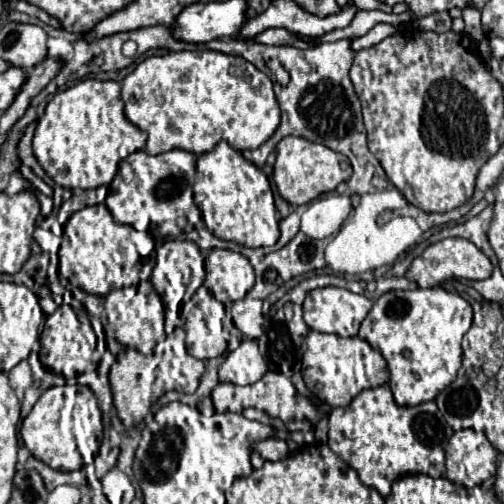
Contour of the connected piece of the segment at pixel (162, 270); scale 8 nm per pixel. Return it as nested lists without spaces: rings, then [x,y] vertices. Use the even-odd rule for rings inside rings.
[[[171,239],[165,241],[159,249],[157,249],[157,261],[153,267],[153,275],[151,275],[151,283],[155,287],[155,291],[161,295],[163,305],[165,305],[165,323],[164,329],[166,334],[173,333],[175,329],[181,329],[184,326],[183,317],[181,317],[181,309],[183,304],[191,299],[196,290],[201,287],[205,280],[205,258],[202,256],[199,247],[193,241]],[[191,259],[203,259],[201,265],[201,273],[203,279],[183,279],[183,273],[189,271],[189,263]]]

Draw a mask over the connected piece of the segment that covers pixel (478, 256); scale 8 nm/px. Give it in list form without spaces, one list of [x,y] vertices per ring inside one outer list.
[[[453,237],[453,239],[443,239],[433,245],[429,245],[419,257],[413,259],[409,271],[415,275],[419,287],[435,287],[443,279],[487,279],[491,275],[491,261],[483,251],[479,251],[471,241]]]

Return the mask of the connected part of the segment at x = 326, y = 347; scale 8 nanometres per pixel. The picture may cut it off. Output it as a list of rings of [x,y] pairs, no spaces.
[[[309,331],[305,345],[307,349],[303,353],[301,367],[303,381],[307,389],[329,407],[347,407],[363,389],[371,389],[389,381],[389,369],[383,355],[359,337],[339,337]]]

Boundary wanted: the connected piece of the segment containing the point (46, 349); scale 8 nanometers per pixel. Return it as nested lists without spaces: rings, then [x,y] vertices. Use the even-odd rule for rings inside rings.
[[[62,304],[57,307],[53,315],[47,317],[43,333],[40,334],[41,350],[39,359],[41,363],[51,369],[53,373],[63,375],[65,379],[75,379],[81,373],[89,373],[97,369],[97,363],[93,361],[92,355],[96,346],[96,335],[93,331],[87,314],[82,314],[82,321],[70,305]]]

